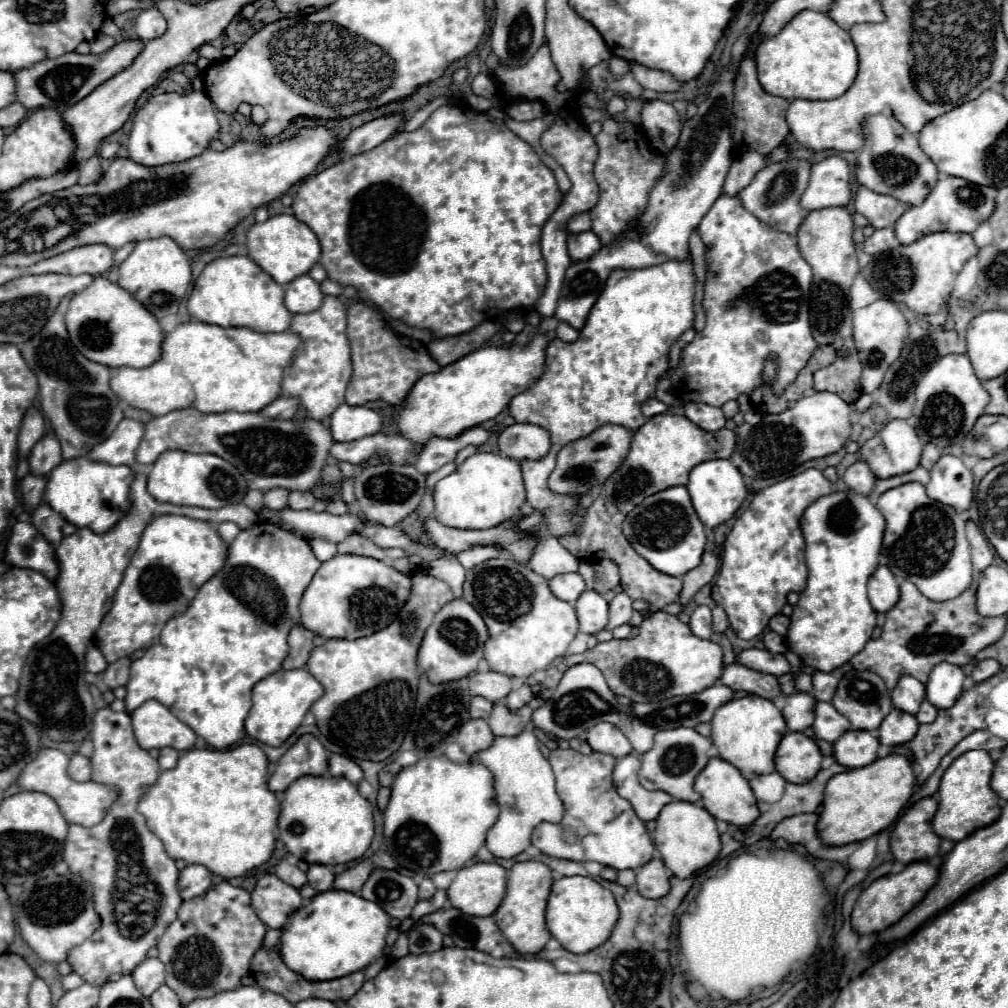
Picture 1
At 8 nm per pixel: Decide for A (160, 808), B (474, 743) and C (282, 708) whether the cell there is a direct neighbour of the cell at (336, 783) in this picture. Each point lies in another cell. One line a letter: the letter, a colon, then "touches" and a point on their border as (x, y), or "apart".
A: touches (277, 820)
B: apart
C: apart

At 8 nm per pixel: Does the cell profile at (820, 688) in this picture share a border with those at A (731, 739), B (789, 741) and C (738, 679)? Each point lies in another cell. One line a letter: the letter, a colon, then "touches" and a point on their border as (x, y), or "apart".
A: apart
B: apart
C: apart

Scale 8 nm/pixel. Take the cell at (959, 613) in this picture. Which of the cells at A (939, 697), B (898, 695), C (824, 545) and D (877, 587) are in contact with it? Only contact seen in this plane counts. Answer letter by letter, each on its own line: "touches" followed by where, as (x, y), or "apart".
A: touches (943, 662)
B: touches (912, 676)
C: touches (861, 650)
D: touches (898, 599)

